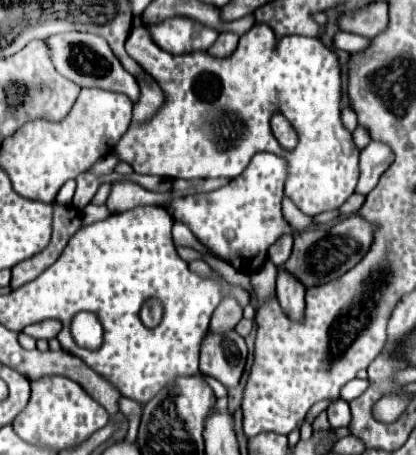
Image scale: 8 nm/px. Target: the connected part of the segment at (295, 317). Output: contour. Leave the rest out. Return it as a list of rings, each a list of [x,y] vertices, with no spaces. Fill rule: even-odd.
[[[278,273],[276,295],[278,295],[278,303],[284,309],[284,313],[292,321],[300,323],[304,319],[304,309],[306,309],[306,301],[304,301],[306,289],[302,285],[296,285],[296,281],[288,277],[288,273]]]

